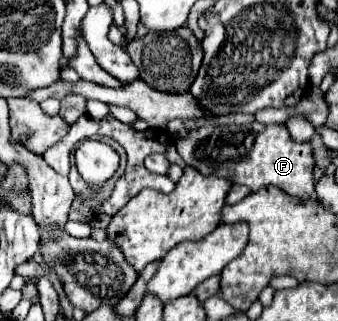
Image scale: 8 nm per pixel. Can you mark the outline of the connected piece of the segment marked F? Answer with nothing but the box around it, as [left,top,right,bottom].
[176,121,314,199]

